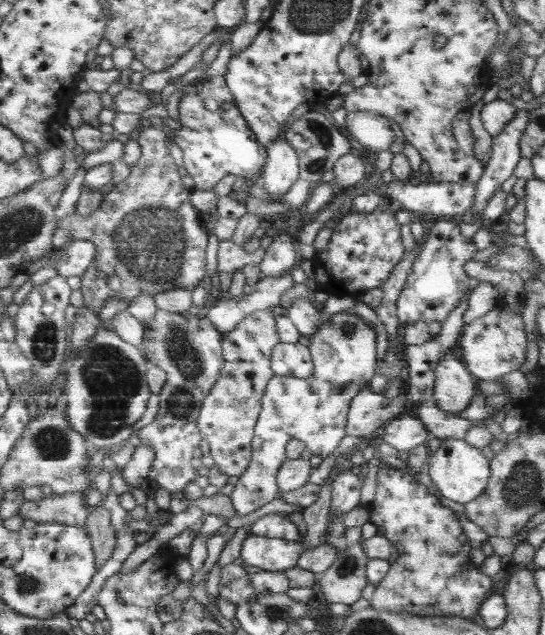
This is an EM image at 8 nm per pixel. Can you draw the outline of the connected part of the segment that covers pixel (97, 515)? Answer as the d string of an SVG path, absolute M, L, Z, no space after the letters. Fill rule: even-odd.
M103 504L98 505L92 509L86 529L95 543L95 555L99 567L102 568L114 558L119 545L118 529L114 526L113 514Z

